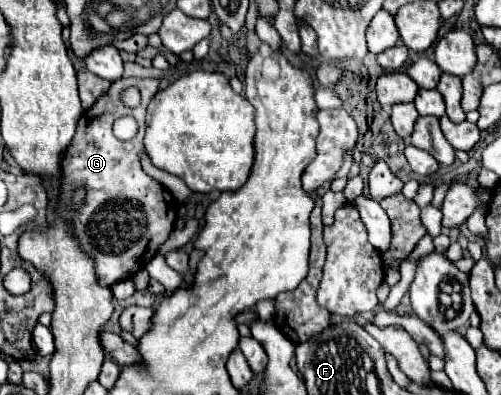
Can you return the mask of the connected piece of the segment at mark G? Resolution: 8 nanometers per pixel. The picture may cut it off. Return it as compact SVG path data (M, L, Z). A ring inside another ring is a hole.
M118 79L110 85L110 89L98 97L98 101L86 109L78 121L78 129L72 141L72 147L68 147L68 157L64 157L64 175L68 175L68 181L72 183L84 183L88 187L88 203L84 203L84 211L80 211L80 219L76 219L76 235L80 235L80 243L84 243L86 251L92 251L96 259L96 275L100 275L100 283L106 287L128 279L142 271L146 263L158 253L158 247L168 239L170 231L174 229L176 223L176 211L178 211L178 201L172 197L172 193L160 185L156 179L152 179L140 163L140 153L144 151L144 117L146 117L146 107L154 93L160 89L160 79ZM136 85L142 93L142 103L136 109L128 109L120 103L118 95L124 87ZM132 115L138 121L138 133L130 141L120 141L112 133L112 123L118 117Z

